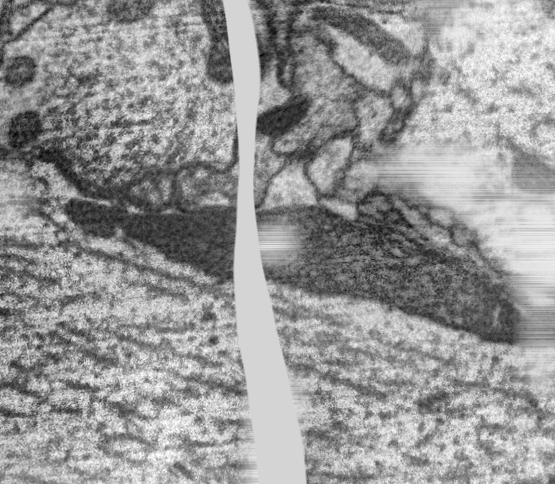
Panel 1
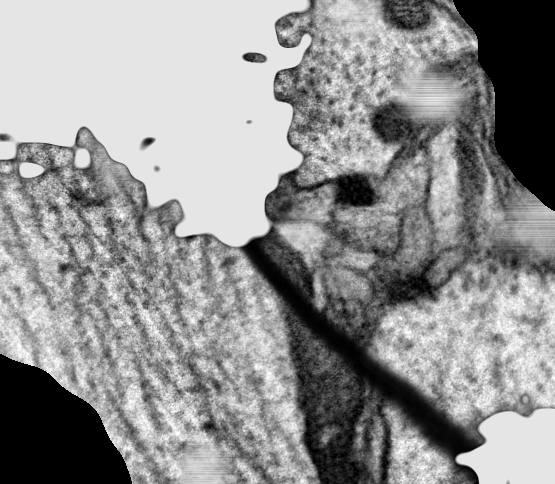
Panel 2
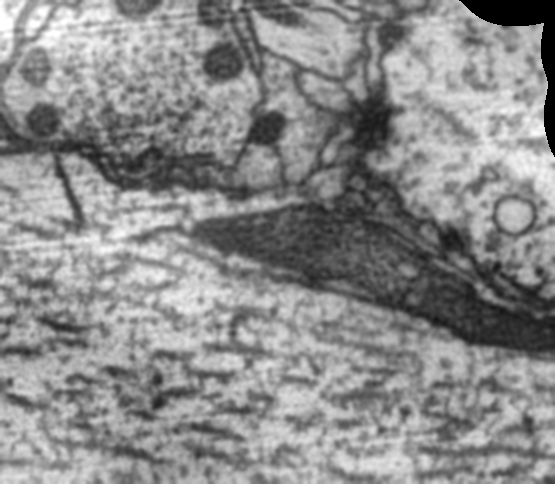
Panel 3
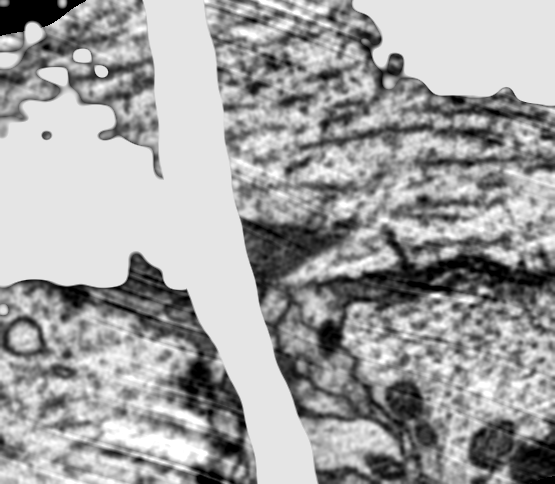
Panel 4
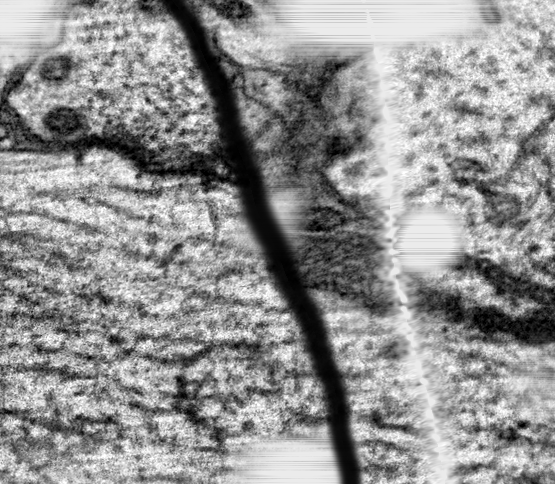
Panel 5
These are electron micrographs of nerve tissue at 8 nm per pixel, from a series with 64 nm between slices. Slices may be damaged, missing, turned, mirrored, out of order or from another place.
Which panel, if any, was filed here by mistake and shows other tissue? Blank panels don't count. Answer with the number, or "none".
none

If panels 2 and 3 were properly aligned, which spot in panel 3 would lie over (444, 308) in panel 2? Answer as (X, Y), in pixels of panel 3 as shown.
(413, 107)

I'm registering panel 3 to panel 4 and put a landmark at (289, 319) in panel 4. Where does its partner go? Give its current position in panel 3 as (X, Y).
(301, 165)

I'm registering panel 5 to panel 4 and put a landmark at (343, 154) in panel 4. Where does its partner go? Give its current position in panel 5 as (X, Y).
(245, 308)

